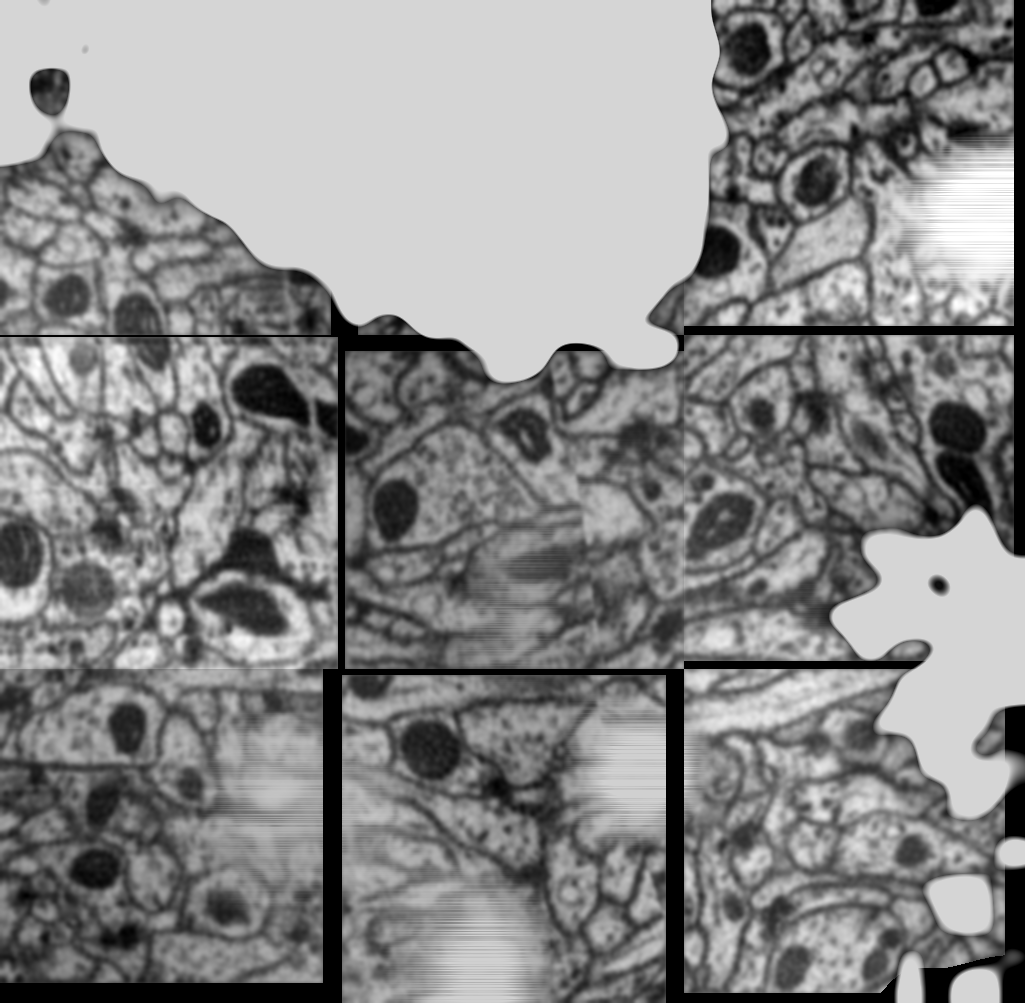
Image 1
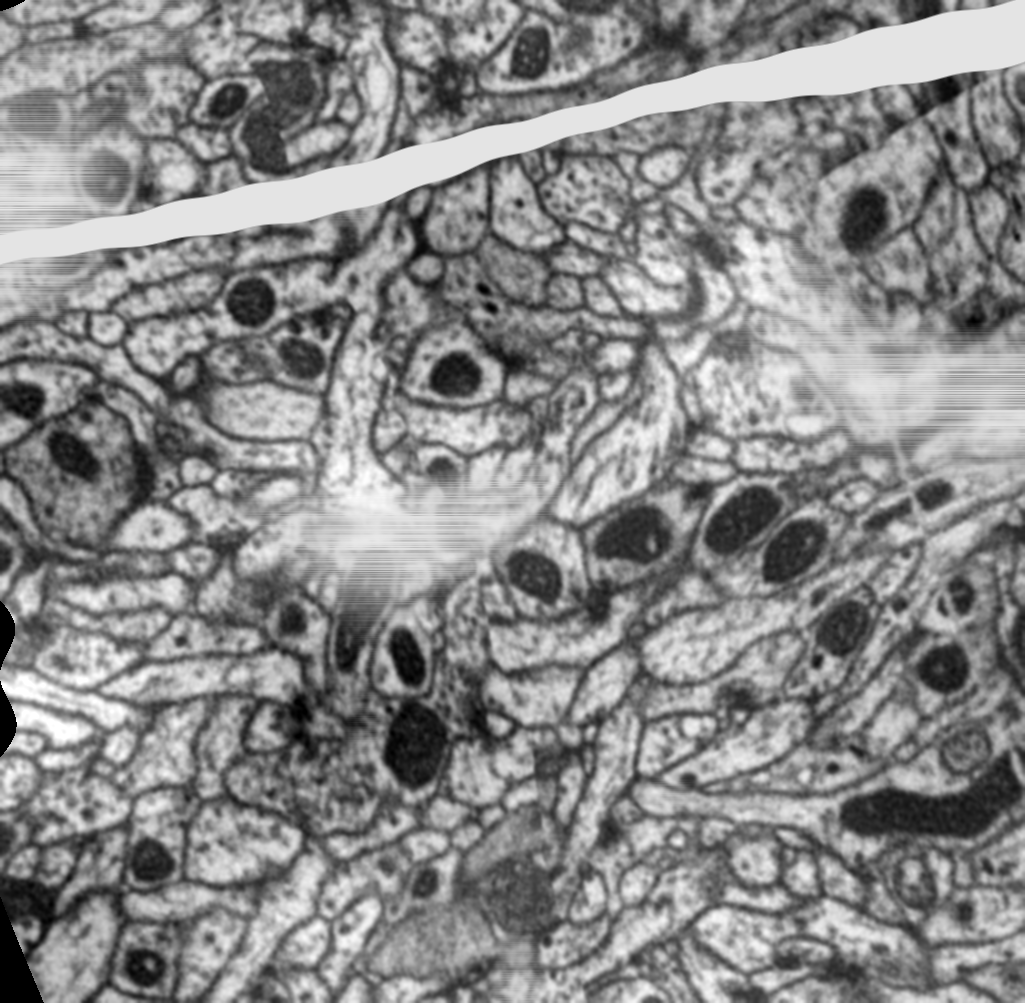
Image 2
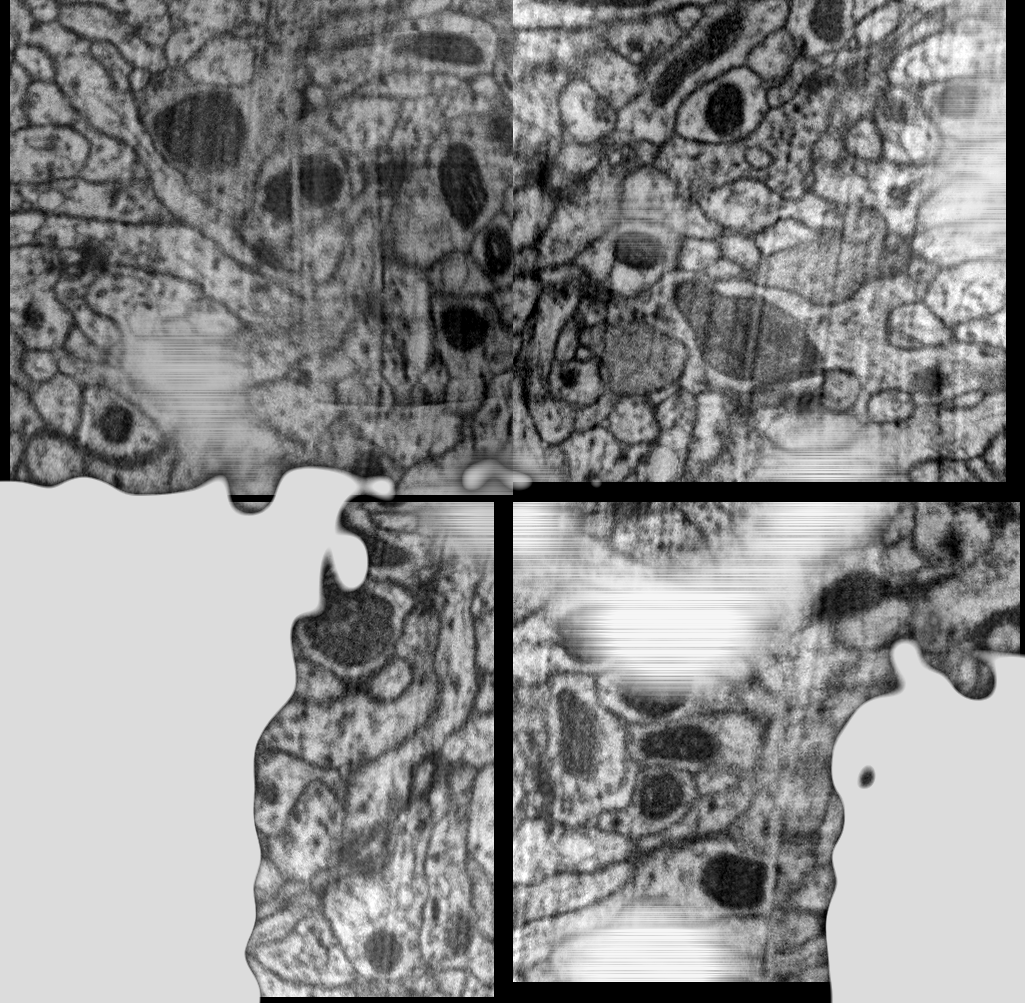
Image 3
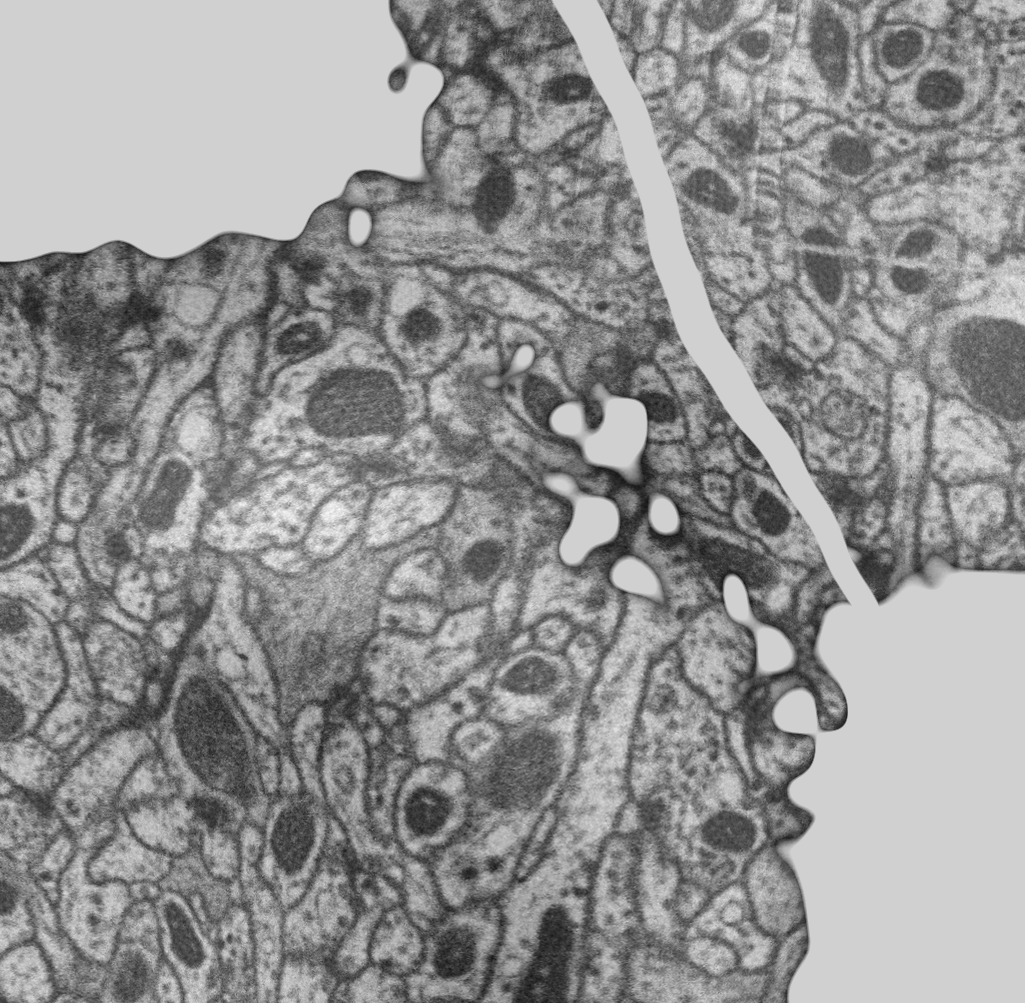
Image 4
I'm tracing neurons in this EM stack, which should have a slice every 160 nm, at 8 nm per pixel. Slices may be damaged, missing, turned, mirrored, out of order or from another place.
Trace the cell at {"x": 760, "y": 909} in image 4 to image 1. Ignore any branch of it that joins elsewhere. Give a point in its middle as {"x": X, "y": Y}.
{"x": 842, "y": 233}

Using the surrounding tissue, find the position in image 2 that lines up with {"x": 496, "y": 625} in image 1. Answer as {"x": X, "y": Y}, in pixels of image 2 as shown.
{"x": 747, "y": 551}

